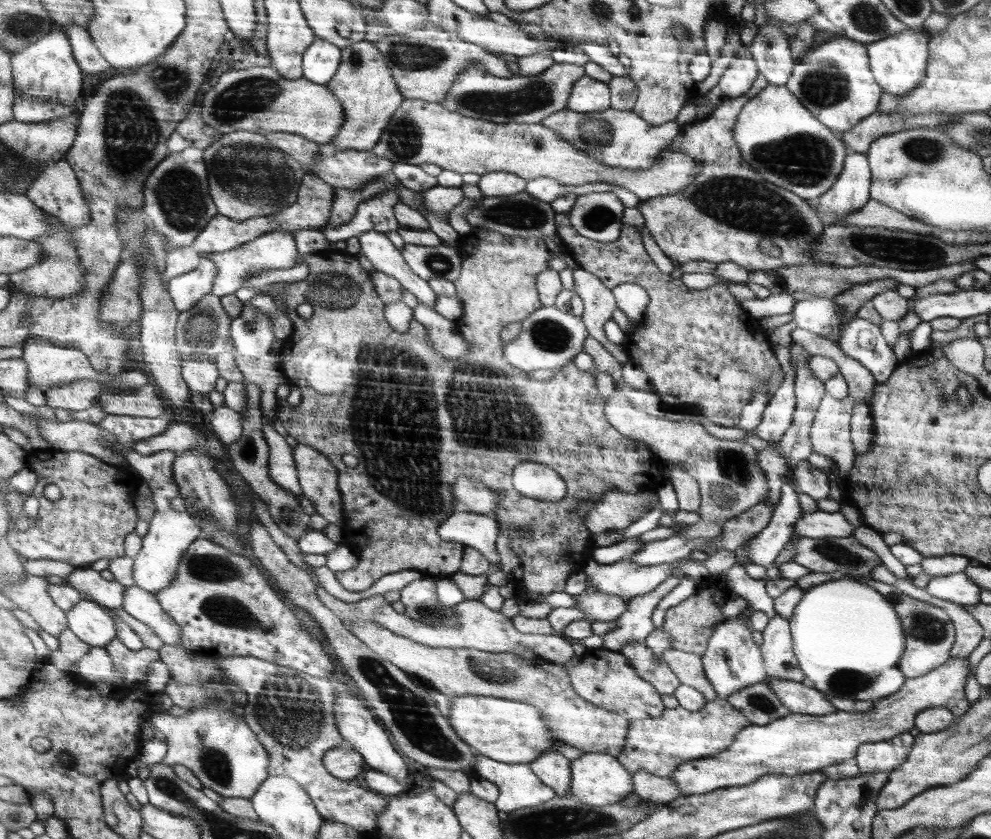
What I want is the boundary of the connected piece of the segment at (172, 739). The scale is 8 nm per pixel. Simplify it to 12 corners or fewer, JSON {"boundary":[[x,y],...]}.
{"boundary":[[224,697],[152,718],[162,764],[224,798],[249,799],[270,757]]}

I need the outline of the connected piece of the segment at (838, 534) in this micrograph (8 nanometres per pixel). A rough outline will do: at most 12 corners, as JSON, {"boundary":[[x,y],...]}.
{"boundary":[[803,512],[793,533],[842,538],[853,534],[839,512]]}

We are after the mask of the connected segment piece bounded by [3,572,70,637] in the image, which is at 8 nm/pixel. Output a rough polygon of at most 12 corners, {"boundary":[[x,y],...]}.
{"boundary":[[28,572],[3,593],[48,633],[70,629],[44,577]]}

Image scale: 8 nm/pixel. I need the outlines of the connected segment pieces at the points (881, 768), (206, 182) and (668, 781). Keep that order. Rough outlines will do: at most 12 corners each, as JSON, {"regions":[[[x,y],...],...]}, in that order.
{"regions":[[[907,731],[862,745],[862,773],[889,773],[905,764],[916,737]],[[206,152],[171,154],[153,172],[144,212],[192,246],[221,214]],[[632,772],[634,794],[662,805],[684,796],[668,776]]]}

